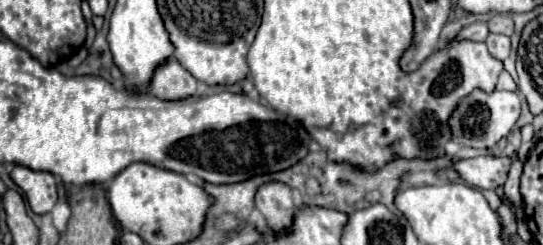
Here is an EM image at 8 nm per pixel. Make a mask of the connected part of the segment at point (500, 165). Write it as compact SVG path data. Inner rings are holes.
M479 155L475 159L459 161L453 169L461 173L461 179L479 189L497 189L505 185L509 173L509 161L505 157Z

